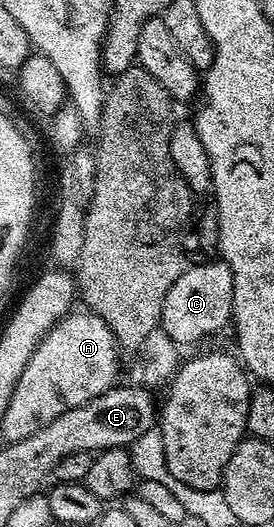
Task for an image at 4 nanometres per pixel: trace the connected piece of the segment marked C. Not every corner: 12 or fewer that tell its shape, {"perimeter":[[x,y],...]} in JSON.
{"perimeter":[[222,259],[184,267],[161,326],[180,346],[232,323]]}

